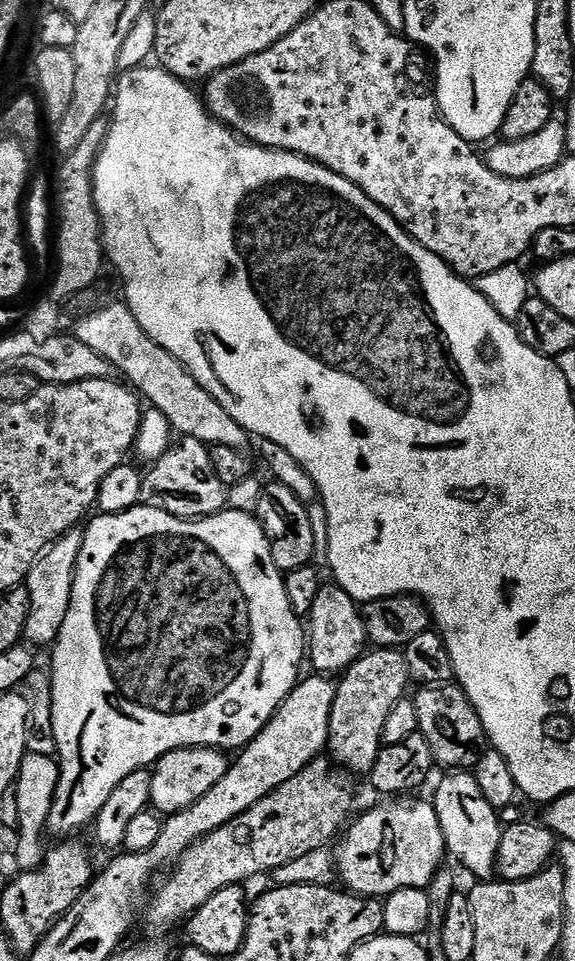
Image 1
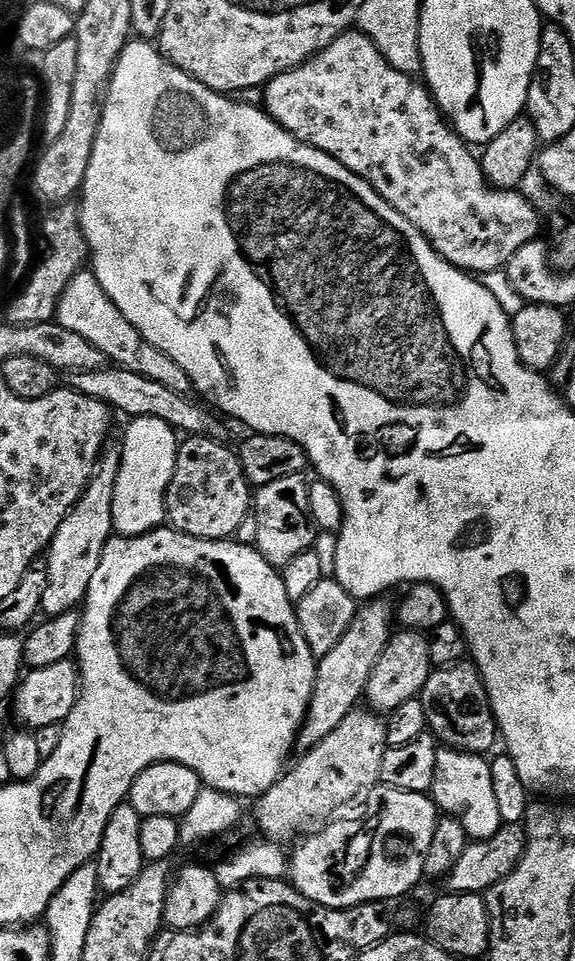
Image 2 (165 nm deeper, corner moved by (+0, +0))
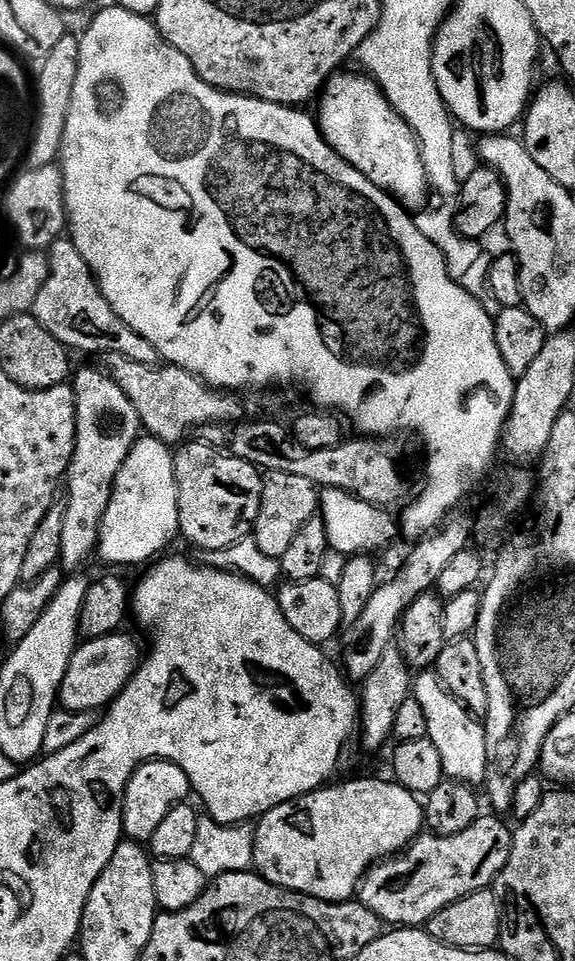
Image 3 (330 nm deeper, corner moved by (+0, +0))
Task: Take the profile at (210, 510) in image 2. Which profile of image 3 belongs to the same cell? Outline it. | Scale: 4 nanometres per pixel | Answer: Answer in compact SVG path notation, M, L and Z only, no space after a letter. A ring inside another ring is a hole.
M203 442L195 443L185 443L179 449L181 452L177 451L174 456L179 535L185 536L193 544L193 549L218 551L234 546L251 533L258 518L258 506L262 502L264 476L261 469L242 458L229 456L227 452Z

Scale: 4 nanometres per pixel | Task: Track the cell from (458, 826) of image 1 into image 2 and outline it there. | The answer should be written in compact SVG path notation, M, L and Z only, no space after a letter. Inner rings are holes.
M447 746L441 747L430 795L441 813L455 817L462 822L462 826L466 826L469 841L494 838L494 834L498 834L502 827L498 801L494 795L492 766L484 756L476 756L472 752L457 752L455 748Z

